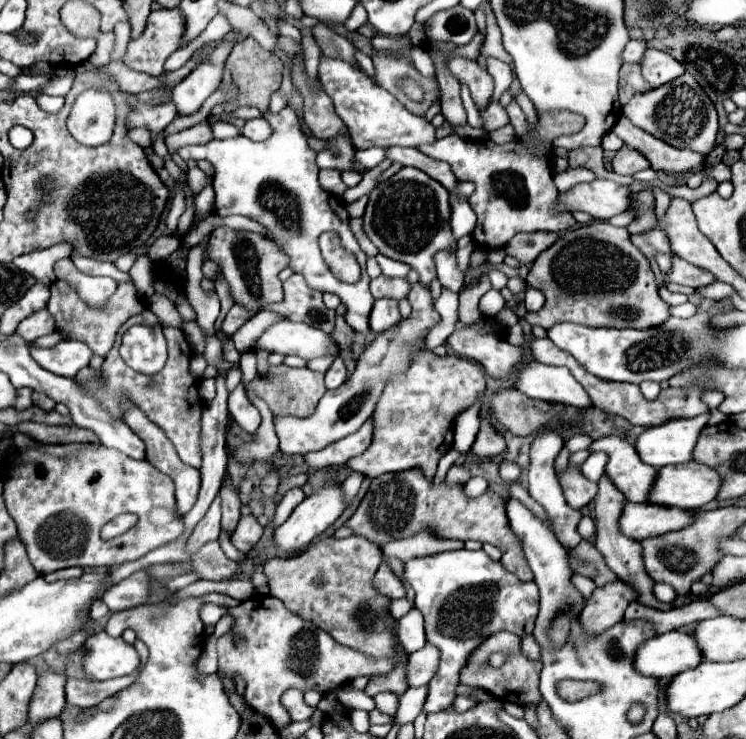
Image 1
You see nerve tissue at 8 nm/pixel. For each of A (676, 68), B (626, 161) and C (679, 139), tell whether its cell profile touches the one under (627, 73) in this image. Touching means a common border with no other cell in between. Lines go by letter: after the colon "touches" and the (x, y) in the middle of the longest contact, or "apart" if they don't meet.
A: touches (643, 76)
B: apart
C: touches (634, 96)

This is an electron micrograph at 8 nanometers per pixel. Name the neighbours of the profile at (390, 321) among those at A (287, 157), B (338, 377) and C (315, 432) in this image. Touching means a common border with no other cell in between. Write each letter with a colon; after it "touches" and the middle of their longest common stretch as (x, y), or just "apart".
A: touches (370, 315)
B: apart
C: touches (391, 327)

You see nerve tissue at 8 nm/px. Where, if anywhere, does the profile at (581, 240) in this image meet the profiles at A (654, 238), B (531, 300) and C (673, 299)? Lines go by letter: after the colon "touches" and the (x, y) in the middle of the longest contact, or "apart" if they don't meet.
A: touches (636, 245)
B: touches (542, 294)
C: touches (662, 298)

